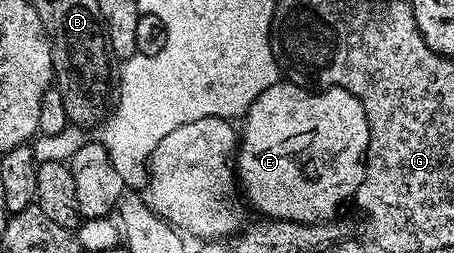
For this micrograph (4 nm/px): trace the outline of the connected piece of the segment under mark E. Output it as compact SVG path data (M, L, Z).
M282 79L279 80L278 84L268 87L248 107L248 111L240 121L240 144L237 146L236 152L236 181L248 202L249 208L259 209L263 218L275 221L303 221L312 225L316 221L331 220L337 214L334 212L341 207L342 201L349 202L360 187L362 180L365 179L366 148L370 142L370 128L368 127L368 119L364 115L364 107L356 95L352 95L343 89L323 88L321 91L314 91L318 93L309 93L306 89L309 88Z

